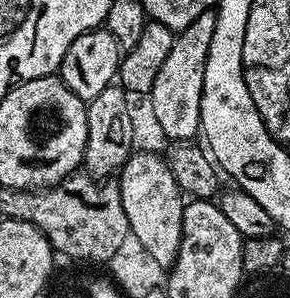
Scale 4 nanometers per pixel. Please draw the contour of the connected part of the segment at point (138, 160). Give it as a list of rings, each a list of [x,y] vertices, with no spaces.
[[[140,150],[130,154],[119,171],[123,212],[127,212],[130,234],[139,238],[156,263],[169,268],[179,252],[186,199],[168,161],[162,155],[160,158],[149,150]]]

